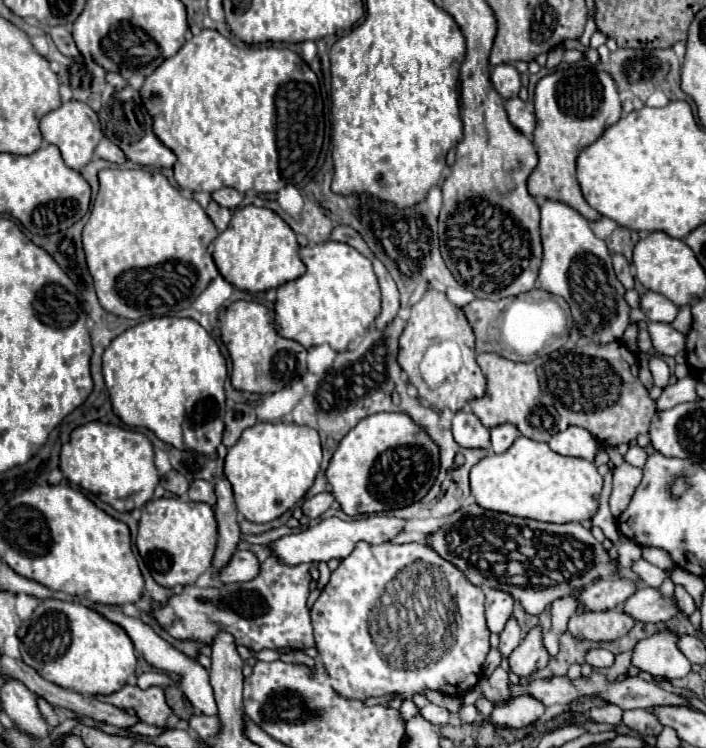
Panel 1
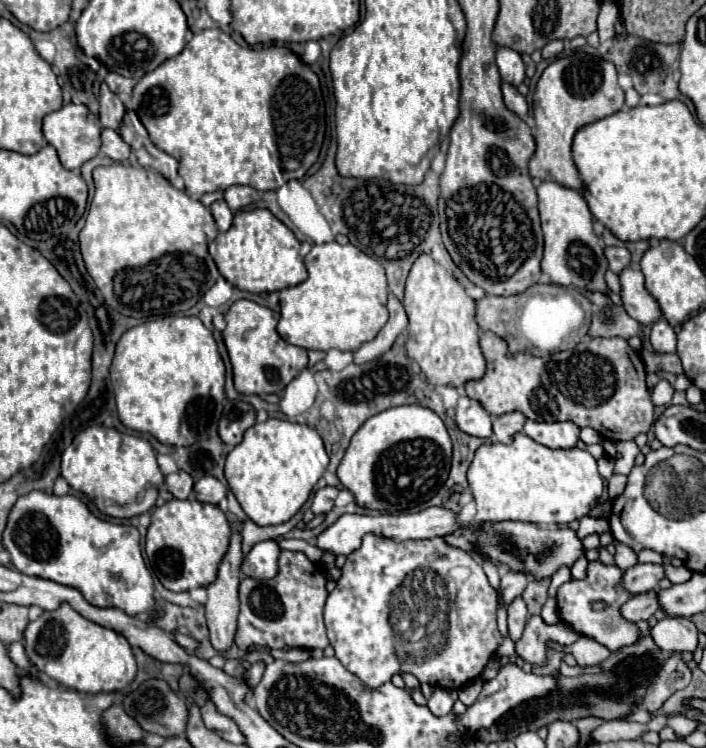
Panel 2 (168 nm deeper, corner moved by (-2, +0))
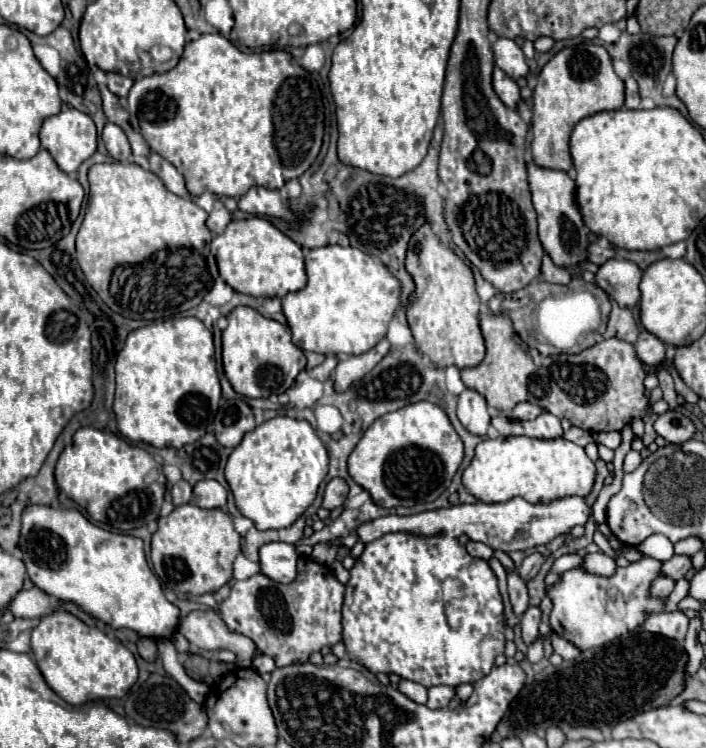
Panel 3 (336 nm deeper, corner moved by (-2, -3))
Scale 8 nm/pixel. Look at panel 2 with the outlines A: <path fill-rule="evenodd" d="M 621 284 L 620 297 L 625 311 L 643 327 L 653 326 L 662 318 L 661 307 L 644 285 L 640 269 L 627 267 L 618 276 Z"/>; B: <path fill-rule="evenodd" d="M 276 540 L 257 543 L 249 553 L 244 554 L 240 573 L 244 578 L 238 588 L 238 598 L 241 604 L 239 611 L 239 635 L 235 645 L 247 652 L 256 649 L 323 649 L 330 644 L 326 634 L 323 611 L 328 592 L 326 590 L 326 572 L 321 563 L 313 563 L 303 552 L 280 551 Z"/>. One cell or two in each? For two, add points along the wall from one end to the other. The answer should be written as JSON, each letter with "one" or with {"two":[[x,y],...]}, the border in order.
{"A":"one","B":{"two":[[280,551],[277,557],[278,570],[273,576],[266,579],[244,577]]}}

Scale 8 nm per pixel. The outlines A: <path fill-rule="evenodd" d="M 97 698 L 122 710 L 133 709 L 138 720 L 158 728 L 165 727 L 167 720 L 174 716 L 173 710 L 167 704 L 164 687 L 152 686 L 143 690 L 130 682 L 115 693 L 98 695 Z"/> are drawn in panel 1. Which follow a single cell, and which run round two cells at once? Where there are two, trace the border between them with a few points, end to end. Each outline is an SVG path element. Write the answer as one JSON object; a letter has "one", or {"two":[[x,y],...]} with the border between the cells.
{"A":"one"}

